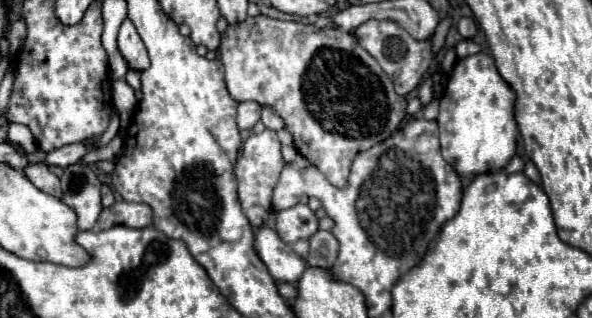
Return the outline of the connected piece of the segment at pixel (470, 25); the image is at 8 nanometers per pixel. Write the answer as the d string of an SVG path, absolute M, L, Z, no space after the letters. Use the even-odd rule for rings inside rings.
M461 17L461 21L459 21L459 33L461 33L461 37L465 37L465 39L473 39L475 33L477 33L475 21L469 19L469 17Z

